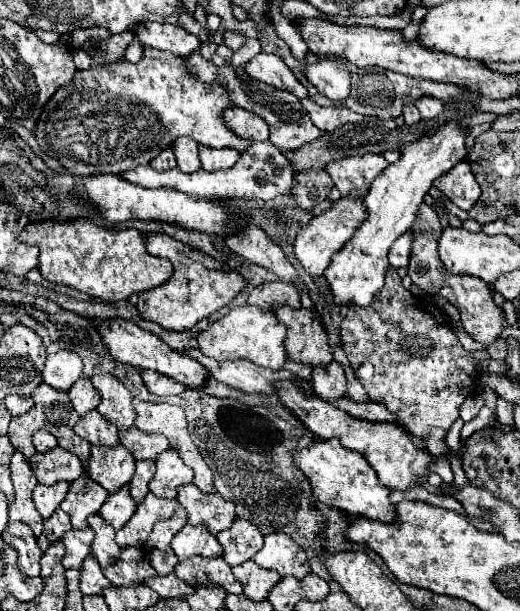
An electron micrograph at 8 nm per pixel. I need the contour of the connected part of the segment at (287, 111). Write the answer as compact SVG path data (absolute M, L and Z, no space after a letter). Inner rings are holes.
M197 51L197 53L191 53L191 55L187 57L187 67L189 67L197 77L201 77L201 81L219 81L219 83L223 83L225 89L227 89L229 95L231 95L231 101L233 101L235 105L239 105L239 107L243 107L243 109L249 109L249 111L253 111L253 113L265 117L265 121L269 123L269 129L271 129L269 141L273 141L273 145L277 145L279 149L297 151L297 149L301 149L303 145L307 145L307 143L311 143L311 141L315 141L315 139L319 139L319 137L325 135L325 131L321 131L319 127L313 125L309 113L305 111L305 107L301 105L301 101L299 101L293 93L287 93L287 91L281 91L281 89L273 89L271 85L261 83L261 81L251 79L251 77L237 81L235 71L233 71L231 67L217 67L217 65L213 65L211 61L203 59L203 57L199 55L199 51Z

